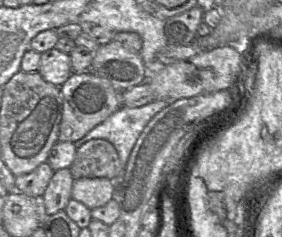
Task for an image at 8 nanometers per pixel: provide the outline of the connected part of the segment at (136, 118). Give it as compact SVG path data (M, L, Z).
M155 100L141 107L129 108L122 106L84 137L74 142L74 146L77 149L92 139L109 141L118 153L123 173L139 135L148 122L168 105L168 101Z

